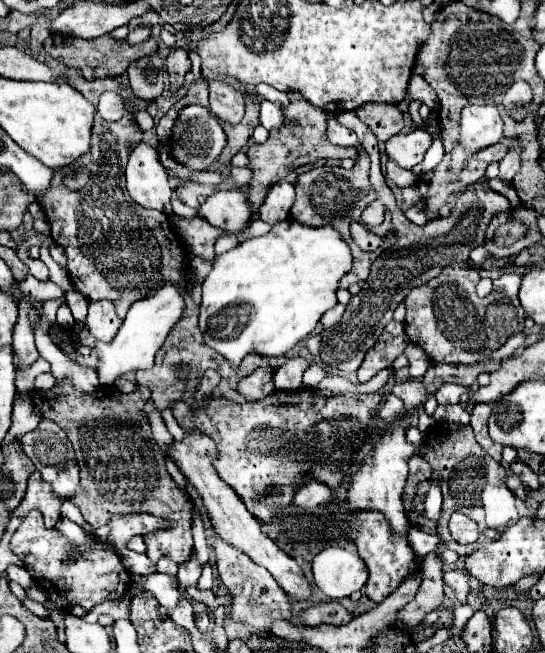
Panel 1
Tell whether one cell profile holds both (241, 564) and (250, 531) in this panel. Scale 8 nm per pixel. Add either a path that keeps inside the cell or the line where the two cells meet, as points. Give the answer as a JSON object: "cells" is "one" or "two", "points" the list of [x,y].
{"cells":"two","points":[[213,531],[216,531],[227,543],[238,547],[243,553],[246,553],[255,563],[264,567],[273,576],[273,579],[288,593],[291,599]]}

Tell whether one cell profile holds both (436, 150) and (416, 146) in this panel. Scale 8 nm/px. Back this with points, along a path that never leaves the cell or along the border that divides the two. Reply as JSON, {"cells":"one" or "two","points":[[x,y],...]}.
{"cells":"two","points":[[411,170],[415,165],[423,161],[425,153],[429,150],[434,140]]}

